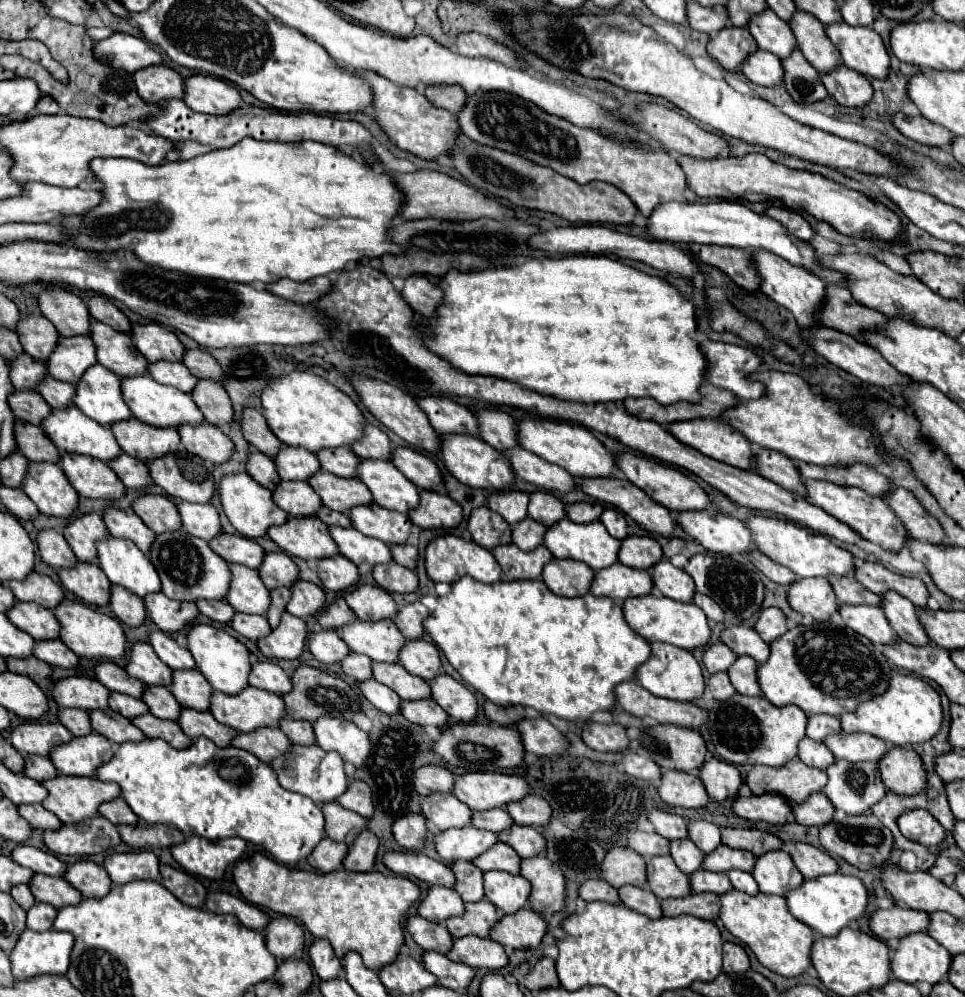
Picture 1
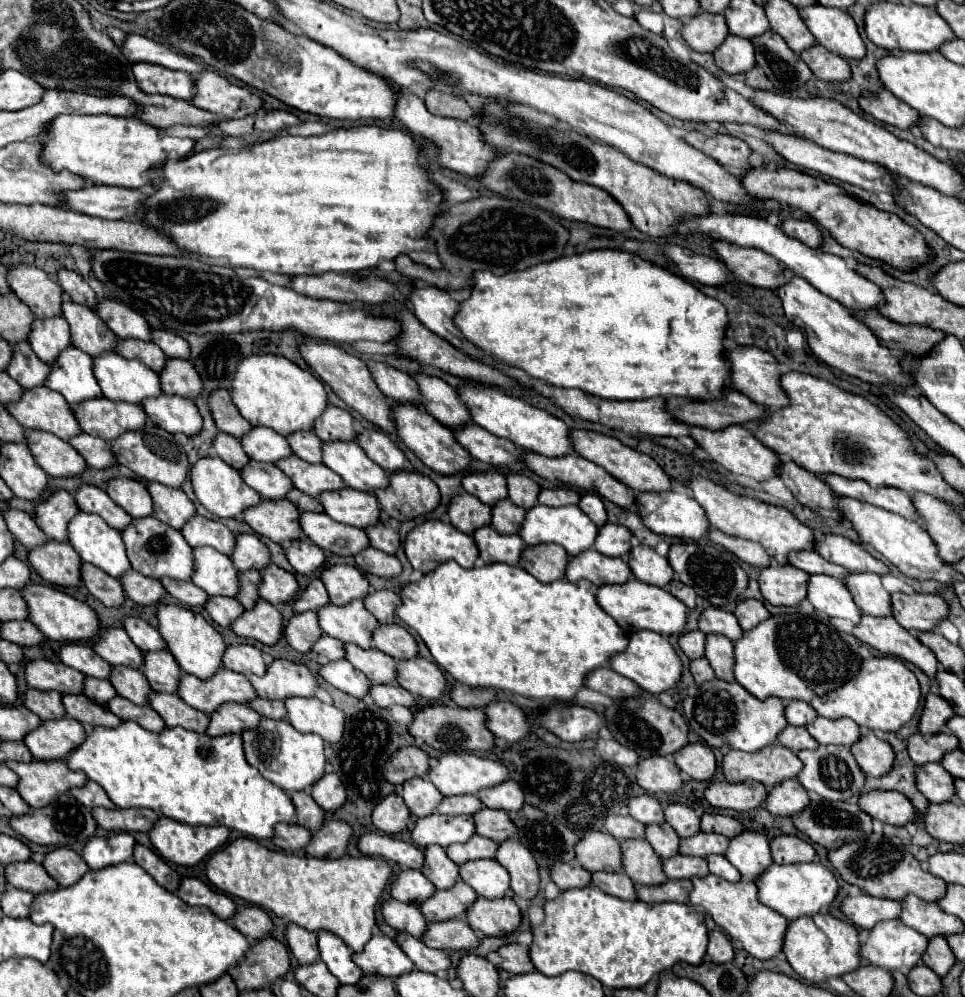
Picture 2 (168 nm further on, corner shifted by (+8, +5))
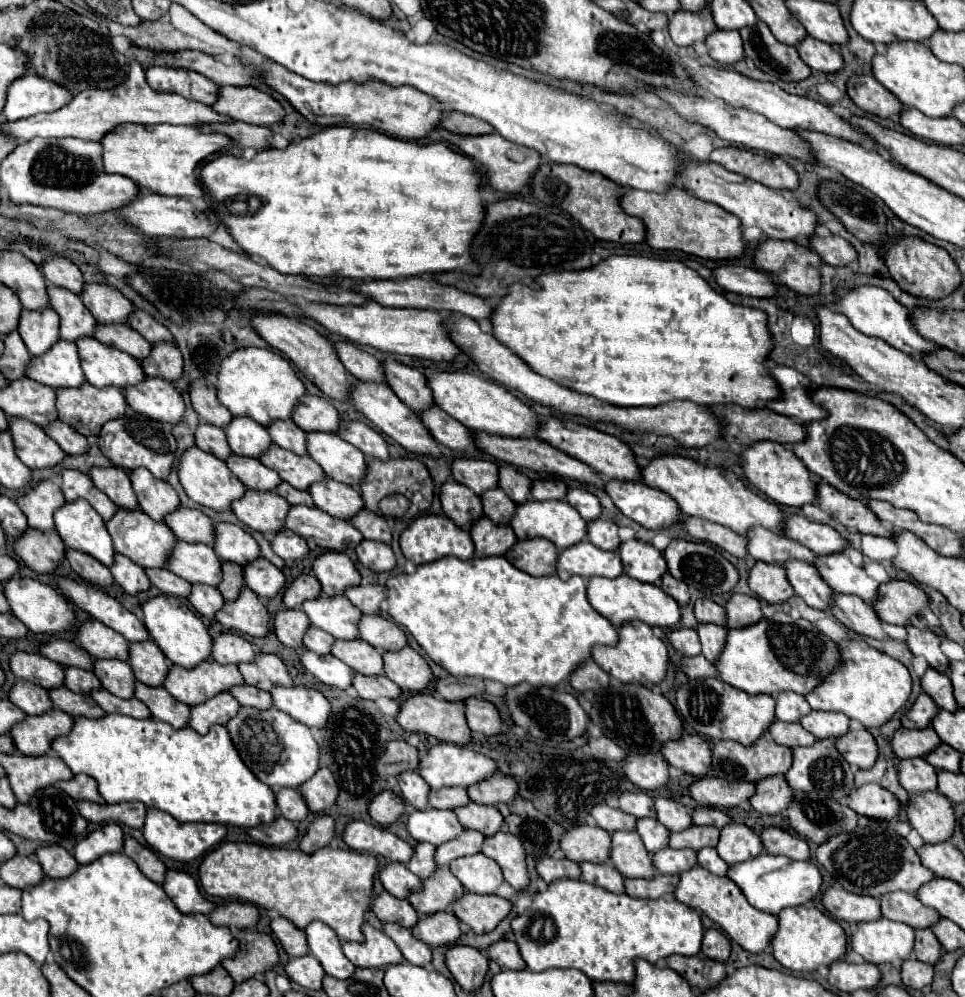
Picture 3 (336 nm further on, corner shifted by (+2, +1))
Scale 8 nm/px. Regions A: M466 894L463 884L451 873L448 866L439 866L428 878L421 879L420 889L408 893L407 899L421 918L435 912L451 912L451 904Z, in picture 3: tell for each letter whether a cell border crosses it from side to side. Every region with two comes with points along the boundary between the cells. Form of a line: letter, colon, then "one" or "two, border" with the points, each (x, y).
A: one

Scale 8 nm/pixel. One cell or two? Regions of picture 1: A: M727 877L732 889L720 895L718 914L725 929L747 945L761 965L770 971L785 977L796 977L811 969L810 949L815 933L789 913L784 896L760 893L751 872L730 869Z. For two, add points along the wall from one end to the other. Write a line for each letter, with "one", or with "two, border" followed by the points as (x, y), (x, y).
A: two, border (732, 888), (743, 890), (749, 894), (759, 893)

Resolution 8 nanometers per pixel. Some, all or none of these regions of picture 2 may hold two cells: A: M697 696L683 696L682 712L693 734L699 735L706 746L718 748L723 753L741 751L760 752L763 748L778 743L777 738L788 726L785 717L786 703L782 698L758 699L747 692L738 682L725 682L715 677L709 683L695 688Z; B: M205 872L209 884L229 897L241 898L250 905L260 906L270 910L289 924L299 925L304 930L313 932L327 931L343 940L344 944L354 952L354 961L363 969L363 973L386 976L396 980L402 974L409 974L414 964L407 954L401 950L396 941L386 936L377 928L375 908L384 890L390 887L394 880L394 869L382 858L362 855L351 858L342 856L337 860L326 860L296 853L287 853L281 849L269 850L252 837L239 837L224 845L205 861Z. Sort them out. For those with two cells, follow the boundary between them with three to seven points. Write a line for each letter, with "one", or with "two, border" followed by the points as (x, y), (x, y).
A: one
B: two, border (375, 929), (361, 951), (354, 953)

